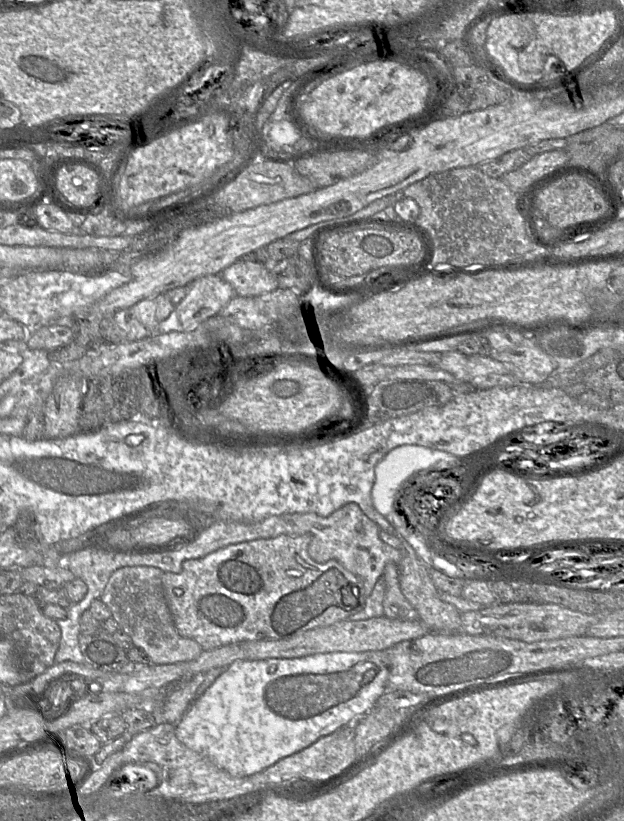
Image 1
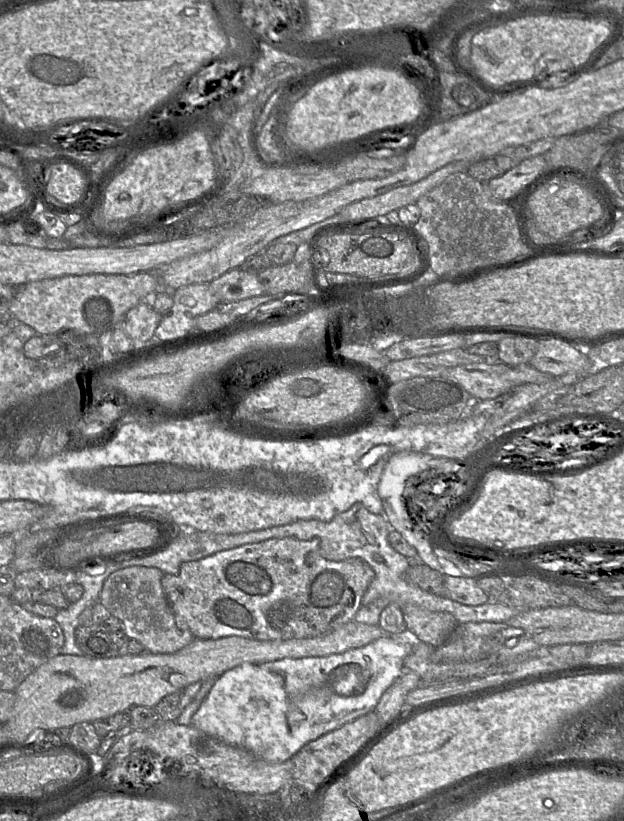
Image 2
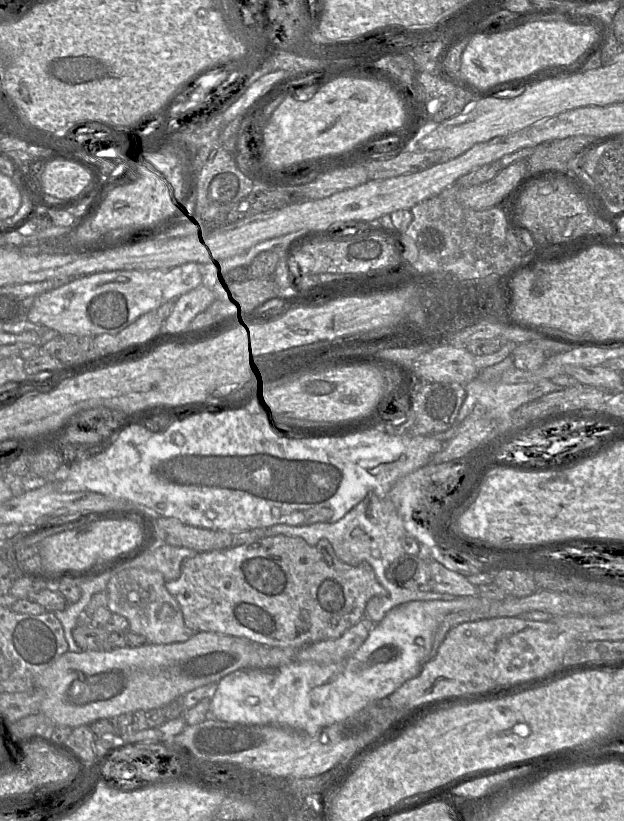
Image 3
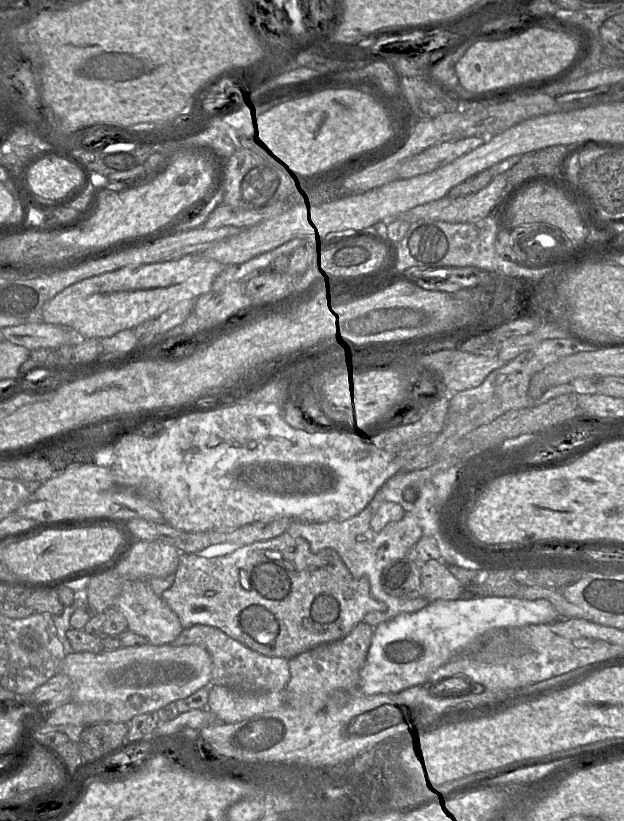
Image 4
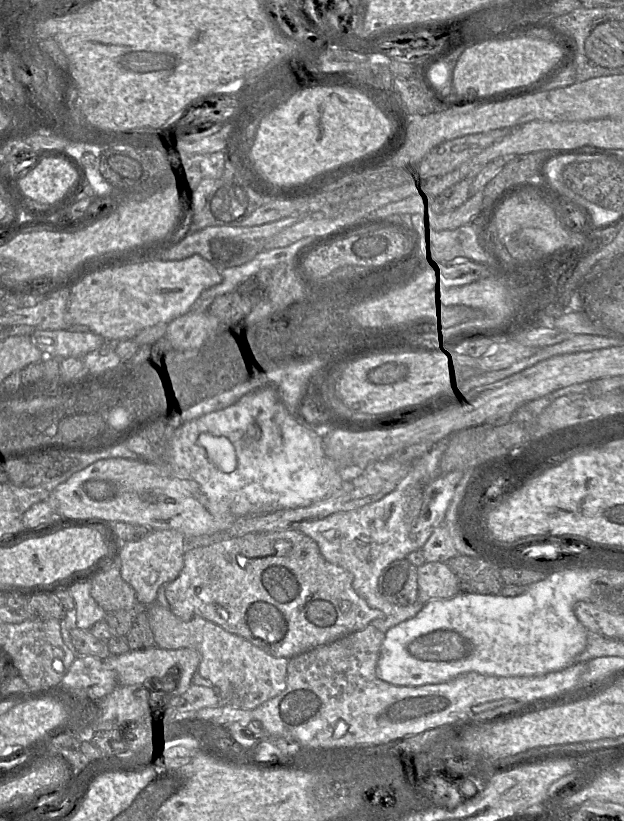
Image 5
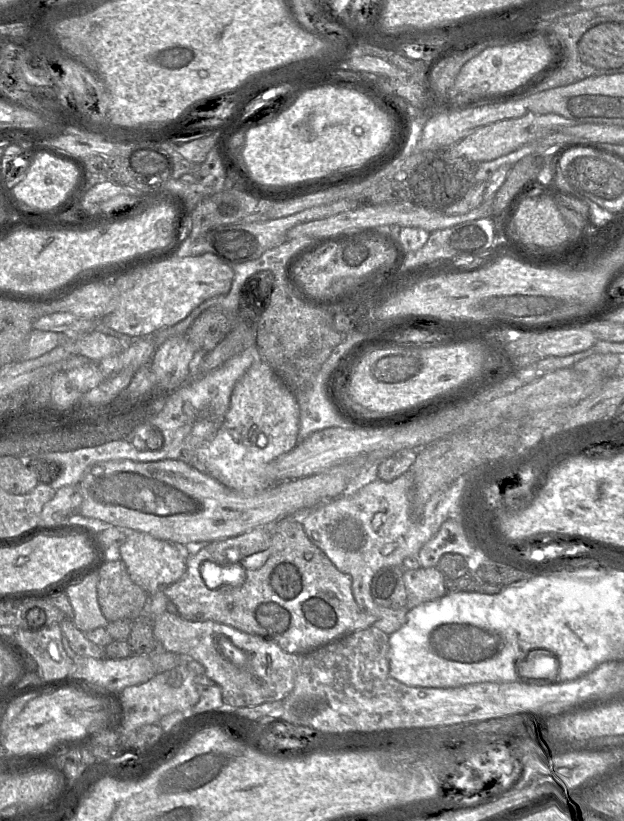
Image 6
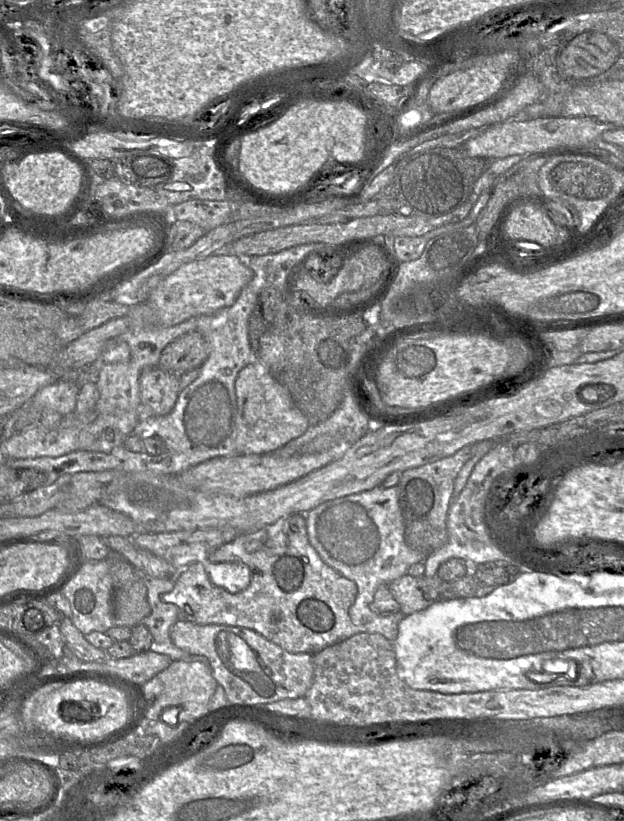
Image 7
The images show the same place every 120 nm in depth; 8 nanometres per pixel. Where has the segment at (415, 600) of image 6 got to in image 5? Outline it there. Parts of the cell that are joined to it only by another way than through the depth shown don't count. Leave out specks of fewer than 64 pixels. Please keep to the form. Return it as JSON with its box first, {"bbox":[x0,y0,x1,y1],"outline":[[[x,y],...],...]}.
{"bbox":[417,562,460,602],"outline":[[[426,562],[417,567],[418,602],[448,599],[460,592],[460,580],[441,562]]]}

